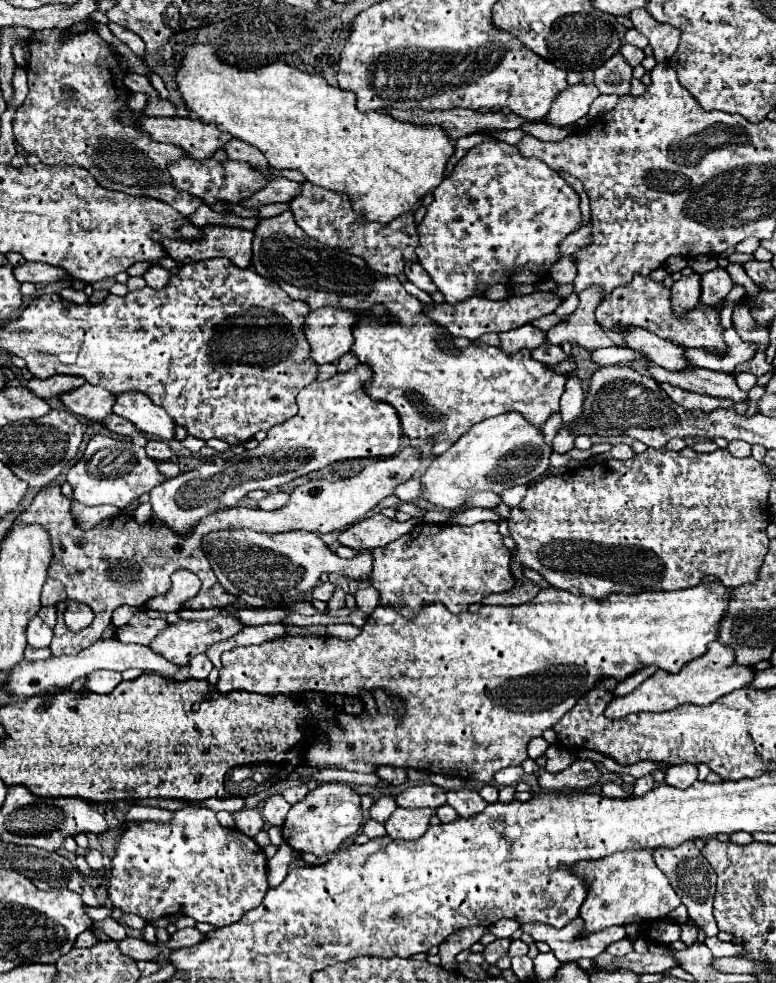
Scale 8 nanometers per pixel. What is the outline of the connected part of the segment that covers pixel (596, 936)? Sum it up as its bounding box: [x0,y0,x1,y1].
[522,917,626,961]

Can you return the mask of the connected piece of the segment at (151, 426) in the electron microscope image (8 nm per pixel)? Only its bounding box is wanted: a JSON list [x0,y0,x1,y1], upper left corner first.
[114,393,176,439]

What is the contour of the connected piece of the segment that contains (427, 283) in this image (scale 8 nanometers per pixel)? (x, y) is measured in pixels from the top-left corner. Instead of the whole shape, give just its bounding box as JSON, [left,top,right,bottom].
[404,261,438,295]

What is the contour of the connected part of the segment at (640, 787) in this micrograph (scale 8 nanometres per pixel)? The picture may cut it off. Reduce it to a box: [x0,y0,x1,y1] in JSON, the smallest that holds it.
[634,775,656,795]

